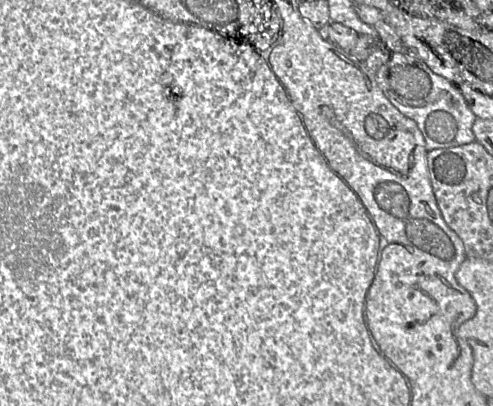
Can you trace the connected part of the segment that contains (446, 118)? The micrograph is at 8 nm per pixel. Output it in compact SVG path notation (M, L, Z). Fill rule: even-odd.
M391 53L390 59L376 71L376 80L387 99L407 118L414 120L423 134L427 151L451 148L475 141L472 131L477 117L457 86L435 74L422 60L410 53Z

